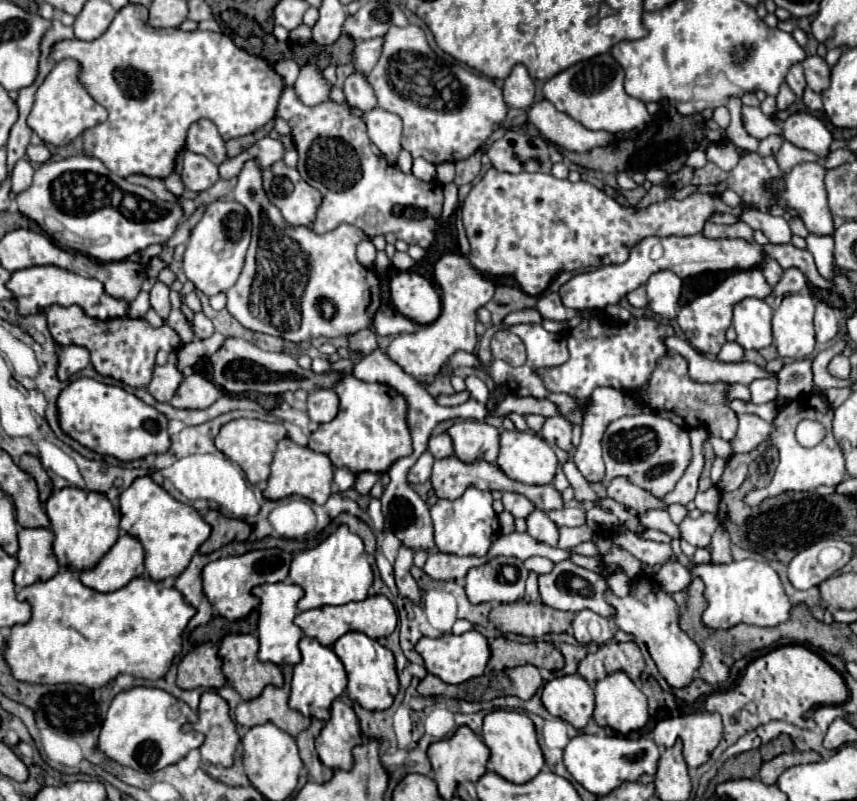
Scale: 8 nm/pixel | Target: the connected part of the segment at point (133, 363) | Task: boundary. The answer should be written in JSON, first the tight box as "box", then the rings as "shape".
{"box":[44,306,178,388],"shape":[[[50,306],[44,310],[50,334],[56,344],[80,344],[90,352],[92,366],[98,374],[116,378],[132,388],[146,388],[152,380],[154,358],[158,350],[178,350],[178,334],[170,326],[154,328],[146,320],[132,320],[132,318],[112,318],[112,320],[98,320],[90,318],[82,312],[80,306]]]}

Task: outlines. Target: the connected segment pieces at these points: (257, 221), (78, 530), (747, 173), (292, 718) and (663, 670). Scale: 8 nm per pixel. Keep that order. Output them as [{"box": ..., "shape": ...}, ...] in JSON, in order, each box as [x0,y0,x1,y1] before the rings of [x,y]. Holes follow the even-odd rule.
[{"box":[226,162,380,342],"shape":[[[248,162],[242,172],[238,174],[238,184],[234,188],[234,200],[240,202],[252,220],[252,242],[246,252],[246,262],[238,282],[226,292],[228,304],[226,310],[248,330],[264,332],[270,336],[280,336],[290,342],[306,342],[312,338],[336,338],[336,336],[350,336],[364,328],[372,326],[372,318],[380,308],[380,282],[374,270],[362,266],[356,260],[356,246],[366,234],[352,224],[340,224],[336,230],[326,234],[316,234],[308,226],[290,226],[278,212],[274,204],[268,202],[262,190],[262,172],[258,164]],[[318,300],[332,300],[336,306],[334,318],[326,320],[318,310]]]},{"box":[46,488,120,572],"shape":[[[62,488],[48,498],[46,514],[50,518],[50,526],[54,532],[54,554],[60,566],[74,568],[76,572],[94,568],[120,536],[118,508],[114,508],[108,498],[96,492]]]},{"box":[636,152,834,234],"shape":[[[748,152],[744,156],[740,156],[740,162],[734,170],[724,172],[720,170],[716,164],[708,162],[704,168],[698,168],[690,180],[690,184],[682,186],[682,188],[668,188],[668,186],[652,186],[646,196],[638,202],[636,208],[648,208],[650,204],[658,204],[662,200],[668,198],[676,198],[676,200],[684,200],[686,196],[694,194],[694,192],[702,192],[702,194],[712,194],[712,196],[720,196],[724,190],[734,190],[742,204],[764,210],[770,208],[770,204],[778,204],[780,208],[788,210],[792,216],[802,218],[804,226],[808,228],[808,232],[812,234],[832,234],[834,232],[834,222],[832,222],[832,214],[826,202],[826,190],[824,190],[824,166],[820,166],[818,162],[806,162],[806,164],[798,164],[796,168],[792,168],[792,172],[782,172],[776,158],[774,156],[760,156],[758,152]]]},{"box":[236,684,310,736],"shape":[[[284,684],[282,688],[268,686],[258,698],[238,704],[236,722],[242,724],[244,728],[272,722],[278,728],[296,736],[298,732],[308,728],[310,722],[306,722],[306,718],[302,714],[294,712],[288,706],[288,698],[290,698],[290,686],[288,684]]]},{"box":[606,576,702,688],"shape":[[[640,576],[634,580],[634,592],[628,594],[626,598],[618,598],[610,590],[606,592],[606,598],[608,598],[608,604],[616,610],[616,614],[614,614],[616,626],[620,630],[644,640],[660,674],[672,688],[686,688],[696,678],[696,672],[702,662],[702,652],[698,652],[698,644],[694,644],[694,640],[690,640],[690,636],[686,636],[686,632],[682,632],[682,628],[678,624],[680,612],[678,612],[676,602],[672,600],[672,596],[662,592],[662,588],[658,586],[658,582],[654,578]]]}]

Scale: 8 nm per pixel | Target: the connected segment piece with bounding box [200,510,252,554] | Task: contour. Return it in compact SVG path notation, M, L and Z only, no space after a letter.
M210 510L206 514L206 520L212 526L212 534L200 546L200 554L212 554L214 550L218 550L218 548L222 548L222 546L226 546L228 542L234 542L234 540L244 542L252 532L252 528L244 520L226 518L216 510Z

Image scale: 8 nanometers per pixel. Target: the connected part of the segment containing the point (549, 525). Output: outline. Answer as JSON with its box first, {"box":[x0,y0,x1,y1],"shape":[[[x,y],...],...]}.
{"box":[526,510,558,548],"shape":[[[534,510],[526,518],[526,522],[528,522],[528,534],[534,536],[534,540],[558,548],[558,526],[546,516],[546,512]]]}

